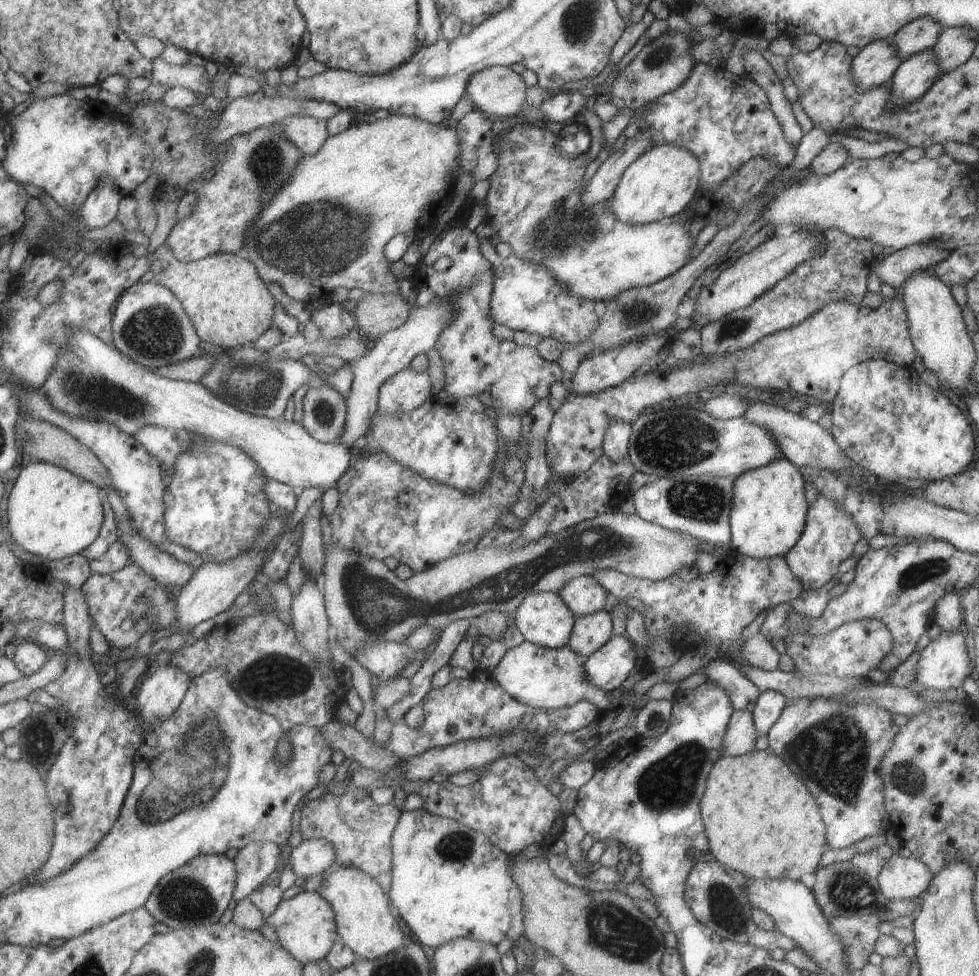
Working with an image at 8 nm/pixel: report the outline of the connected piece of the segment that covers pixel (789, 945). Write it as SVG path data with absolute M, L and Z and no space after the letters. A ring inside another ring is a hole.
M710 857L706 861L697 861L691 867L682 896L683 902L689 907L696 920L722 939L759 947L763 950L781 948L785 953L795 947L791 937L781 934L777 928L766 931L753 922L751 916L753 907L746 900L746 892L743 890L741 881Z

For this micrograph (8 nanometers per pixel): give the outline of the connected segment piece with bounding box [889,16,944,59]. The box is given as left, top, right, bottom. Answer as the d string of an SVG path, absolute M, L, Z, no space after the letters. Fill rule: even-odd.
M920 16L902 26L889 41L898 50L901 58L933 48L937 37L944 28L930 16Z

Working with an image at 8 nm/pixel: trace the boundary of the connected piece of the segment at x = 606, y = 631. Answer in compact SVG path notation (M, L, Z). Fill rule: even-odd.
M608 609L575 616L568 645L582 658L588 657L611 638L611 617Z

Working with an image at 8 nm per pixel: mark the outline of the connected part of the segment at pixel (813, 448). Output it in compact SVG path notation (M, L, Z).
M753 403L745 409L741 417L749 424L764 428L770 434L772 442L779 448L780 454L799 469L804 466L812 466L819 470L850 471L853 469L853 462L837 446L829 431L821 428L817 423L804 419L801 415L784 409L783 404L779 406Z

